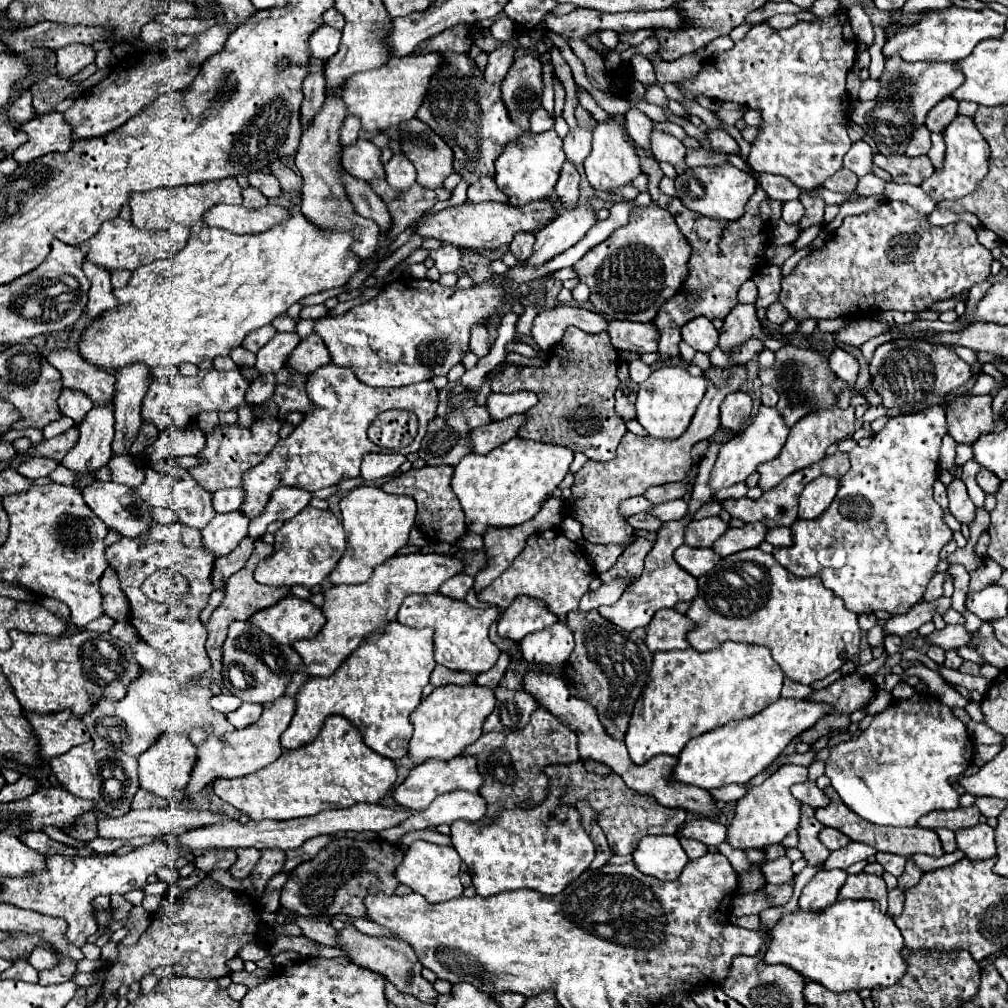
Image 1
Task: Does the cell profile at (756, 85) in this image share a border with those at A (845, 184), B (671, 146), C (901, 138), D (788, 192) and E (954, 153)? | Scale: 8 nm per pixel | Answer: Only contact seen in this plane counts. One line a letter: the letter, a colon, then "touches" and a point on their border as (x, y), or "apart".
A: touches (831, 176)
B: apart
C: touches (850, 111)
D: touches (779, 175)
E: apart

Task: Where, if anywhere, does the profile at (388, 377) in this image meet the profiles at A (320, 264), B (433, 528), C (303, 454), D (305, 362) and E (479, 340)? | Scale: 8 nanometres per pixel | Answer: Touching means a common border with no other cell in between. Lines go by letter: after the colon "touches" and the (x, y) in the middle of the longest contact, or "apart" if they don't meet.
A: apart
B: apart
C: touches (375, 386)
D: touches (324, 344)
E: touches (470, 331)

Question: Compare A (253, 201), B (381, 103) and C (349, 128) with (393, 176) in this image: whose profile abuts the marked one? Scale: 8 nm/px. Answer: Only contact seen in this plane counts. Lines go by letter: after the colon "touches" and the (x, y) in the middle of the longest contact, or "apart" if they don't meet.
A: apart
B: apart
C: apart

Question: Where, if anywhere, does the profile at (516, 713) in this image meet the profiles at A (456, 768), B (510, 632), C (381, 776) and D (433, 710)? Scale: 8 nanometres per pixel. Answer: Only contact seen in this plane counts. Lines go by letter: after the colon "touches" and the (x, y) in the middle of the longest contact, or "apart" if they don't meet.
A: apart
B: apart
C: apart
D: touches (492, 710)

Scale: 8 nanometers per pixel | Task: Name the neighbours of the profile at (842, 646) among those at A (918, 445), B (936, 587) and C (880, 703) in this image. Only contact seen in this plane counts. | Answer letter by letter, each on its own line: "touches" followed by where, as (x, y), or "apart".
A: touches (818, 578)
B: apart
C: apart

